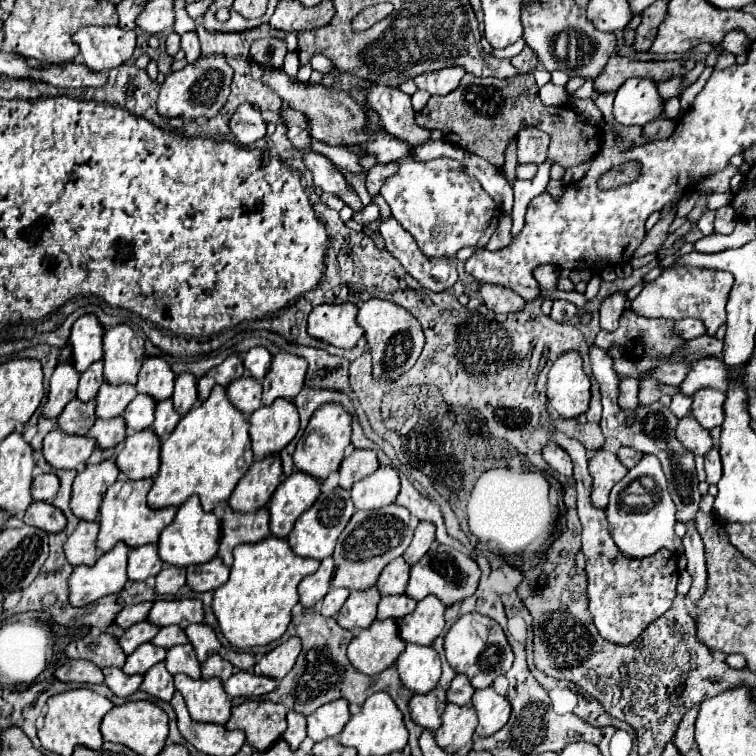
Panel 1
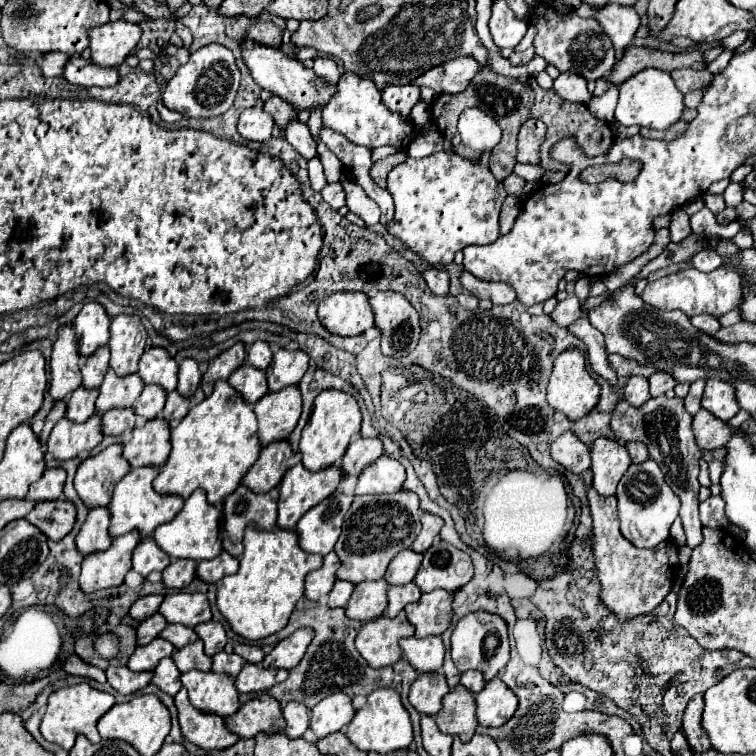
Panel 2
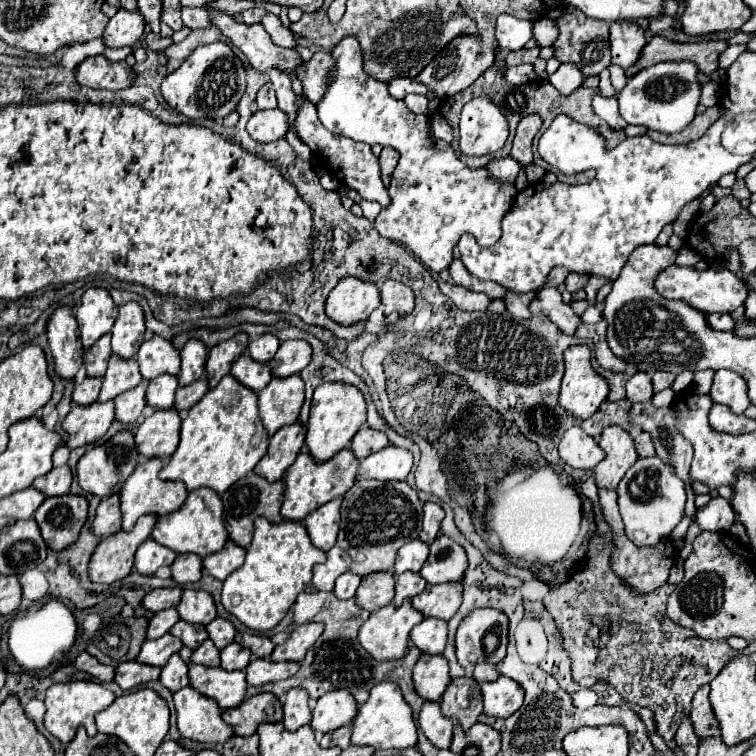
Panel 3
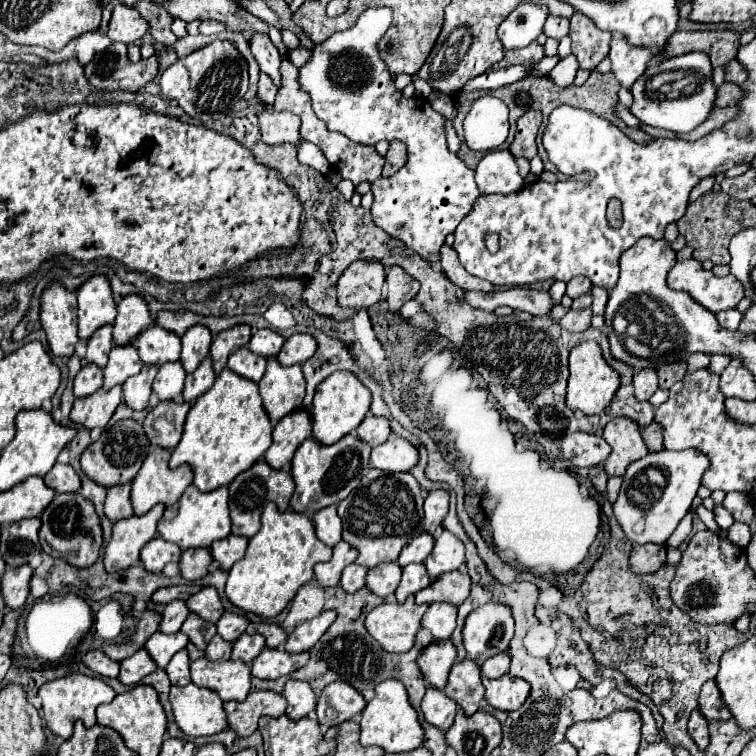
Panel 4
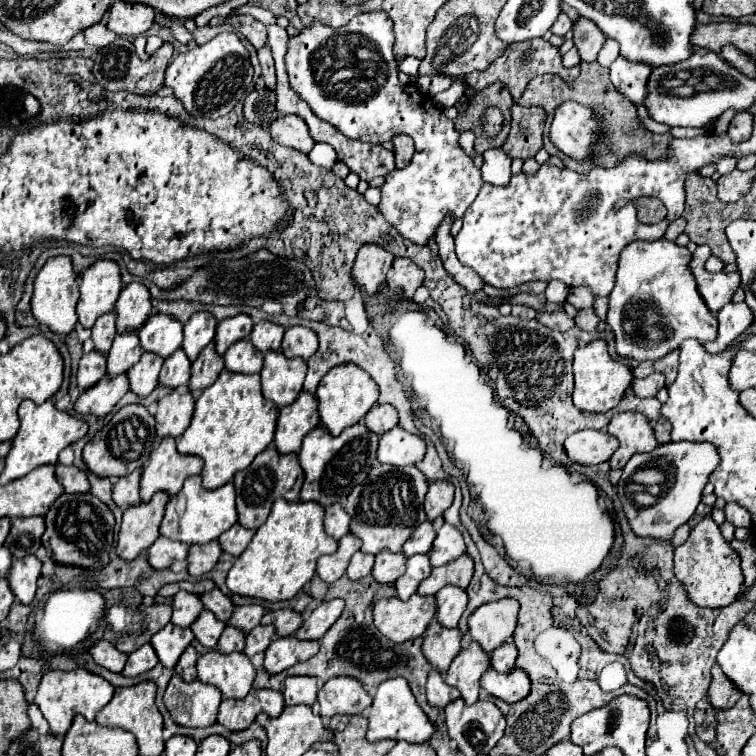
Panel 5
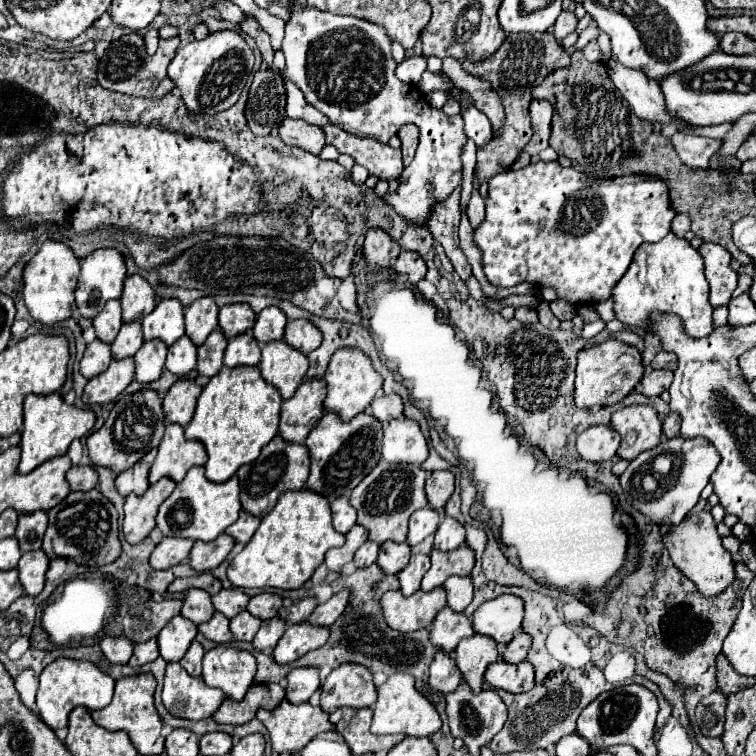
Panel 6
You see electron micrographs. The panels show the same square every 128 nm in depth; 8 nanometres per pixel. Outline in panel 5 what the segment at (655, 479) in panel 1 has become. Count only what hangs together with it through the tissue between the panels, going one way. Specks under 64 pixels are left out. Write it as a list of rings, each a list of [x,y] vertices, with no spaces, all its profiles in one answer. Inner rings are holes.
[[[668,442],[668,444],[660,444],[656,450],[652,452],[646,452],[646,454],[636,454],[630,458],[630,462],[624,466],[624,472],[622,472],[622,478],[618,482],[618,496],[622,500],[622,508],[624,508],[624,514],[632,526],[632,530],[638,534],[638,536],[654,536],[654,538],[662,538],[662,540],[670,540],[674,530],[678,526],[682,526],[684,522],[688,522],[692,518],[692,514],[696,512],[696,506],[700,504],[702,500],[702,490],[708,482],[708,476],[710,472],[720,464],[720,456],[716,452],[716,448],[712,448],[712,444],[708,442]],[[652,460],[670,460],[670,466],[674,468],[674,474],[676,474],[676,480],[674,484],[668,488],[668,492],[664,496],[658,498],[656,504],[648,506],[648,508],[638,508],[632,504],[632,500],[628,500],[626,492],[624,492],[624,486],[626,486],[626,480],[644,464],[652,462]]]

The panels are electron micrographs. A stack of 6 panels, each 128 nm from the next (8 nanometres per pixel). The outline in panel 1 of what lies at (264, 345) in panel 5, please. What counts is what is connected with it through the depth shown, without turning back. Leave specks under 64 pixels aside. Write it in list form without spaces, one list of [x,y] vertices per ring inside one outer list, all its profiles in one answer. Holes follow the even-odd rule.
[[[254,346],[244,354],[244,366],[248,368],[250,376],[256,380],[262,380],[270,368],[270,352],[264,346]]]

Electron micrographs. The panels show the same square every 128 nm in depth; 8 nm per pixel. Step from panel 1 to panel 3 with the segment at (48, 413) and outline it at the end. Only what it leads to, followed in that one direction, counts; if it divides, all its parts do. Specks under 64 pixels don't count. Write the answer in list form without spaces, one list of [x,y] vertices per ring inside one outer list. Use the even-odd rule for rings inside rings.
[[[58,306],[54,310],[46,326],[46,336],[56,372],[62,378],[74,378],[82,366],[82,342],[72,306]]]

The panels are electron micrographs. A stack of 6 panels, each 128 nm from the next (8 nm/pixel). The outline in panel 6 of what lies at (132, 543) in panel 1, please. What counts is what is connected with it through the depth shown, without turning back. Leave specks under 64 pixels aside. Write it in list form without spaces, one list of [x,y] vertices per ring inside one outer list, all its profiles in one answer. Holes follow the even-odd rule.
[[[168,424],[162,444],[158,446],[158,456],[150,468],[150,484],[164,476],[180,482],[192,466],[206,464],[206,448],[198,440],[188,440],[180,424]]]

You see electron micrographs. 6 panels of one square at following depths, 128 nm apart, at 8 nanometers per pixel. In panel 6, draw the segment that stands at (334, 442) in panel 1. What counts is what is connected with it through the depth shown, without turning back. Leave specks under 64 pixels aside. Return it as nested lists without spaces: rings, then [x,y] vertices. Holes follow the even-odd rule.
[[[340,348],[334,352],[328,372],[324,374],[326,380],[326,410],[338,412],[342,420],[350,420],[358,412],[364,412],[368,404],[374,400],[374,396],[382,390],[382,376],[374,370],[370,358],[360,348]]]

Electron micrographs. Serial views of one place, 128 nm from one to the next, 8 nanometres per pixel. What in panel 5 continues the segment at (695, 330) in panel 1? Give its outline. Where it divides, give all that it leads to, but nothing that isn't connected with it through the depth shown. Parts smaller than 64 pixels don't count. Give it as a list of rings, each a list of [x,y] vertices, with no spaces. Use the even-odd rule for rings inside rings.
[[[730,302],[718,312],[718,322],[720,322],[718,338],[704,344],[710,354],[724,350],[734,338],[738,338],[742,332],[746,332],[754,322],[754,314],[746,302]]]

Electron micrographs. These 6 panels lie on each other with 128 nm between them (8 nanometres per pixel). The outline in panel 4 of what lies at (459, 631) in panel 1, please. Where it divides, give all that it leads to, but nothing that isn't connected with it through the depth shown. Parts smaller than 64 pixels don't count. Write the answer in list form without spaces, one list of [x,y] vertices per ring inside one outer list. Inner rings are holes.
[[[490,602],[470,612],[464,624],[464,648],[476,664],[504,652],[514,636],[512,610],[506,604]]]

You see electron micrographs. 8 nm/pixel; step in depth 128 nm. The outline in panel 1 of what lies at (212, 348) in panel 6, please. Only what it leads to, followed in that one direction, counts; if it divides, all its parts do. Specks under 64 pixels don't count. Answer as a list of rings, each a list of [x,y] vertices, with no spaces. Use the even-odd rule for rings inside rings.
[[[170,398],[168,400],[160,400],[156,404],[156,420],[154,420],[152,428],[154,428],[154,432],[160,438],[168,438],[170,432],[176,428],[178,420],[180,420],[180,414],[176,412],[176,408],[174,408]]]

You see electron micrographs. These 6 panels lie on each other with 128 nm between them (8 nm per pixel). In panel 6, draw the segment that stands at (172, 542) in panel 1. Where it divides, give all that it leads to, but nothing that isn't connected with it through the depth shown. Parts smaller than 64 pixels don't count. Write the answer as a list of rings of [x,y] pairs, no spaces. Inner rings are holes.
[[[194,466],[188,470],[184,480],[176,484],[174,492],[162,502],[156,516],[156,526],[164,536],[176,538],[192,538],[192,540],[216,540],[230,524],[238,520],[240,514],[240,486],[238,476],[232,476],[226,482],[210,482],[204,476],[204,466]]]

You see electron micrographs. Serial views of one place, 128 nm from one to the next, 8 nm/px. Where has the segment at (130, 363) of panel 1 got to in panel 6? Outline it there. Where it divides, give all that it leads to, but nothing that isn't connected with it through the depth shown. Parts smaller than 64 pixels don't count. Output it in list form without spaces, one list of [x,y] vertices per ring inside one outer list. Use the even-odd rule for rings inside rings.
[[[132,274],[124,280],[124,292],[120,296],[122,302],[122,320],[142,320],[148,312],[152,312],[158,304],[156,292],[150,286],[148,280],[144,280],[140,274]]]

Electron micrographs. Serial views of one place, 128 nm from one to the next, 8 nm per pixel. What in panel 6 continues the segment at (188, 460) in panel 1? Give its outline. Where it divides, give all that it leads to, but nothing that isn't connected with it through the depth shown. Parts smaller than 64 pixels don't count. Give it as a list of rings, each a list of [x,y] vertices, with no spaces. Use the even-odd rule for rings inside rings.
[[[258,366],[222,368],[204,386],[194,418],[184,432],[190,440],[200,440],[208,452],[206,476],[212,482],[224,482],[236,474],[242,464],[254,462],[262,448],[278,434],[282,396],[276,386],[266,382]]]

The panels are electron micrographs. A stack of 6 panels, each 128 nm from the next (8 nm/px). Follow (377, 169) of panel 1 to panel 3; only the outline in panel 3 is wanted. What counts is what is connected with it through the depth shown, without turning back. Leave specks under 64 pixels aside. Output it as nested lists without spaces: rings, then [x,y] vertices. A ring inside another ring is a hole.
[[[384,146],[382,154],[378,158],[380,160],[380,170],[382,170],[382,182],[384,182],[386,188],[390,184],[390,176],[394,172],[394,168],[398,166],[398,158],[400,158],[400,154],[394,148],[390,148],[390,146]]]

